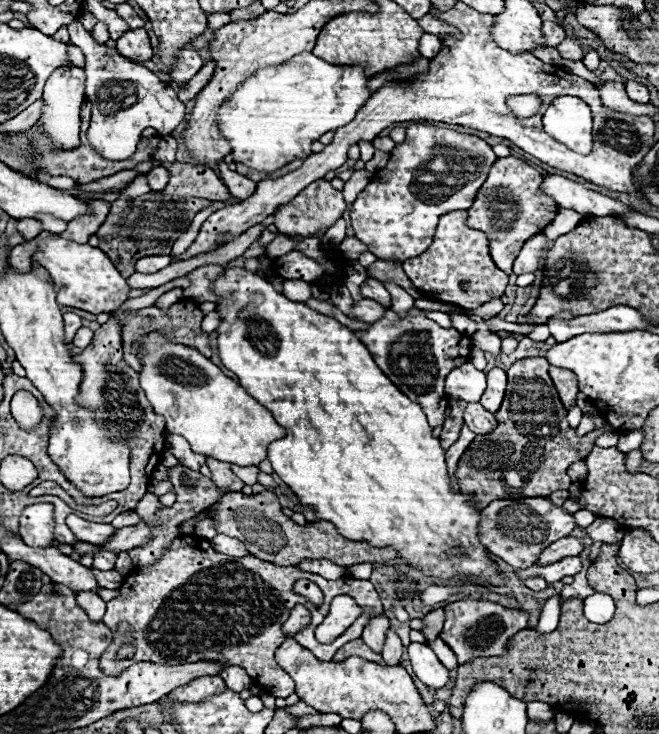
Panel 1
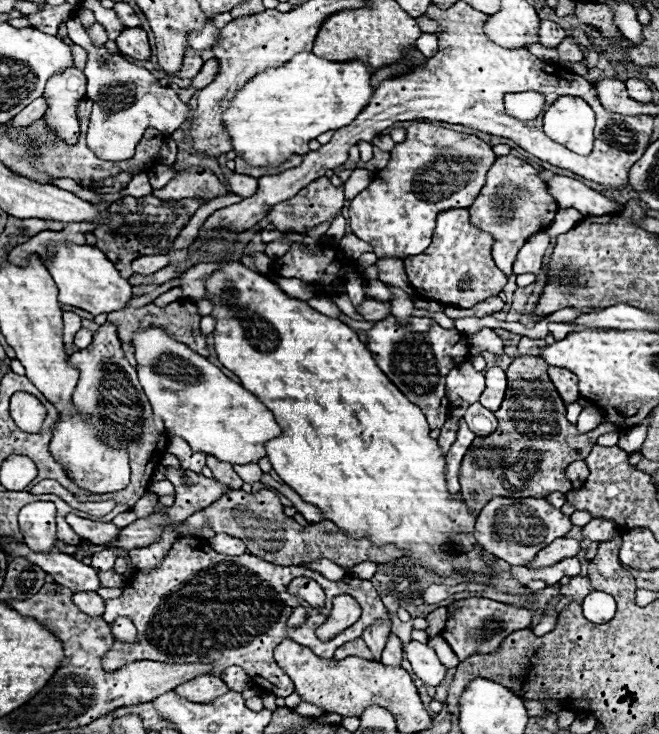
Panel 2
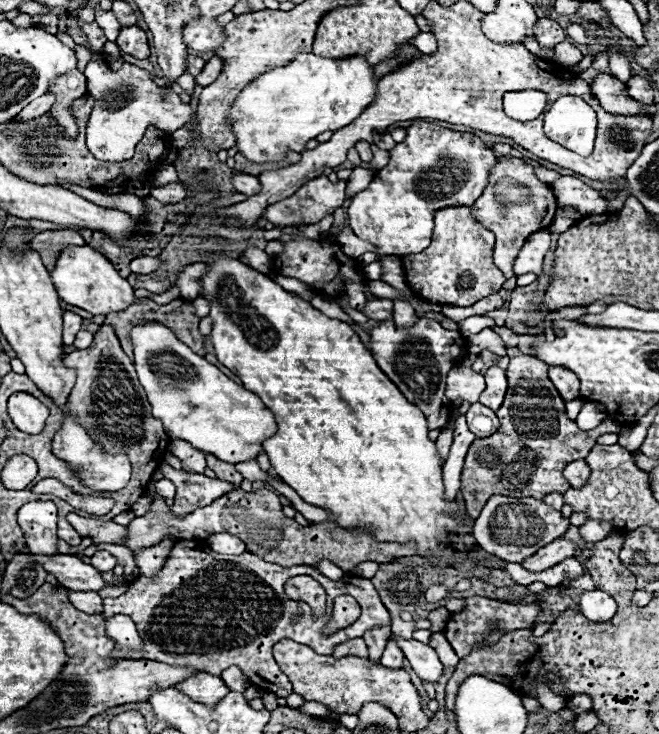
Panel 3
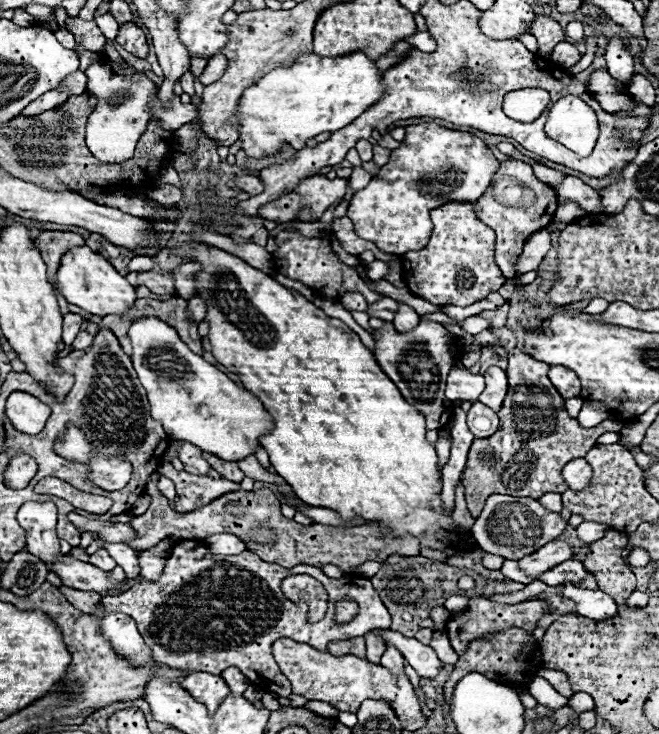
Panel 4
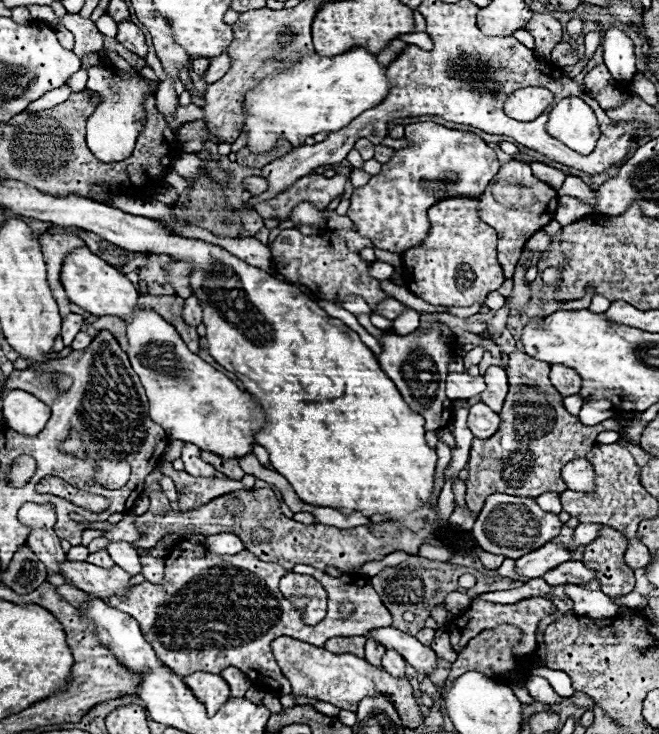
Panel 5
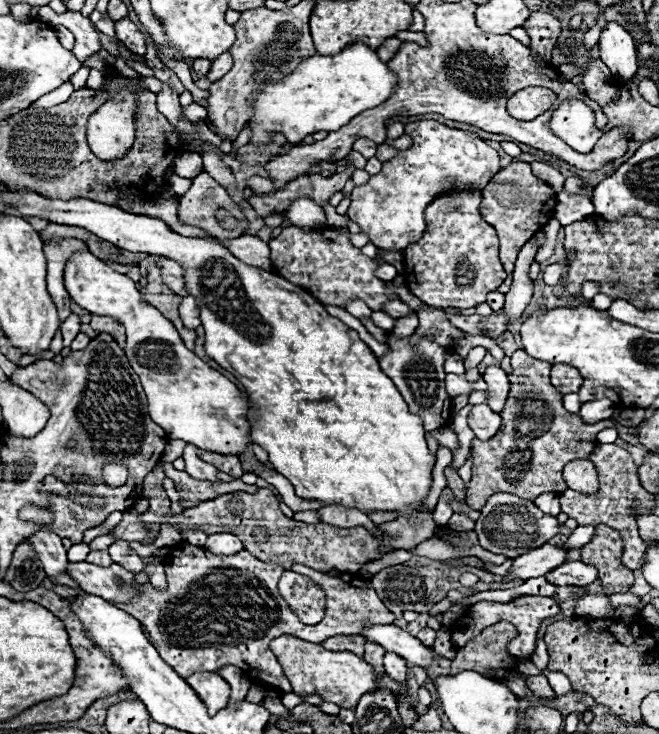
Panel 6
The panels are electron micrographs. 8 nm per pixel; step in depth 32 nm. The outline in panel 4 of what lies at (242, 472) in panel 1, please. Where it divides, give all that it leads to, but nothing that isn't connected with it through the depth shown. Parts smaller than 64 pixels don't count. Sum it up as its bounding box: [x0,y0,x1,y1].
[238,456,286,484]

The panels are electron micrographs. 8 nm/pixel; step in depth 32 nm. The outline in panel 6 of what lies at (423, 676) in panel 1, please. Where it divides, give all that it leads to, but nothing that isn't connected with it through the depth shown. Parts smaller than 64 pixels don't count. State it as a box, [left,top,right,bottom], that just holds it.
[362,624,434,668]

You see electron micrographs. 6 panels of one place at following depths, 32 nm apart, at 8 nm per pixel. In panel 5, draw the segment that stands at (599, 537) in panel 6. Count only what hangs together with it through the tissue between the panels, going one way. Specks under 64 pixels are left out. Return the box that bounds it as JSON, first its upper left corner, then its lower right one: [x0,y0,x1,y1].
[584,526,634,598]

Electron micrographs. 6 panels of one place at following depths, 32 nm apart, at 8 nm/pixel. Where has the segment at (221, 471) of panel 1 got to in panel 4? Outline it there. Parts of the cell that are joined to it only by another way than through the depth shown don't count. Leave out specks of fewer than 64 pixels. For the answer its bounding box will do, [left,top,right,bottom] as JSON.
[204,452,244,482]

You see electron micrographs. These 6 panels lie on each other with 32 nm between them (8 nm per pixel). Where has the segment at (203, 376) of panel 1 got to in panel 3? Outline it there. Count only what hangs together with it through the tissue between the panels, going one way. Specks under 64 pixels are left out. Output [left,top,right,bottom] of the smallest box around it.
[132,322,278,464]

